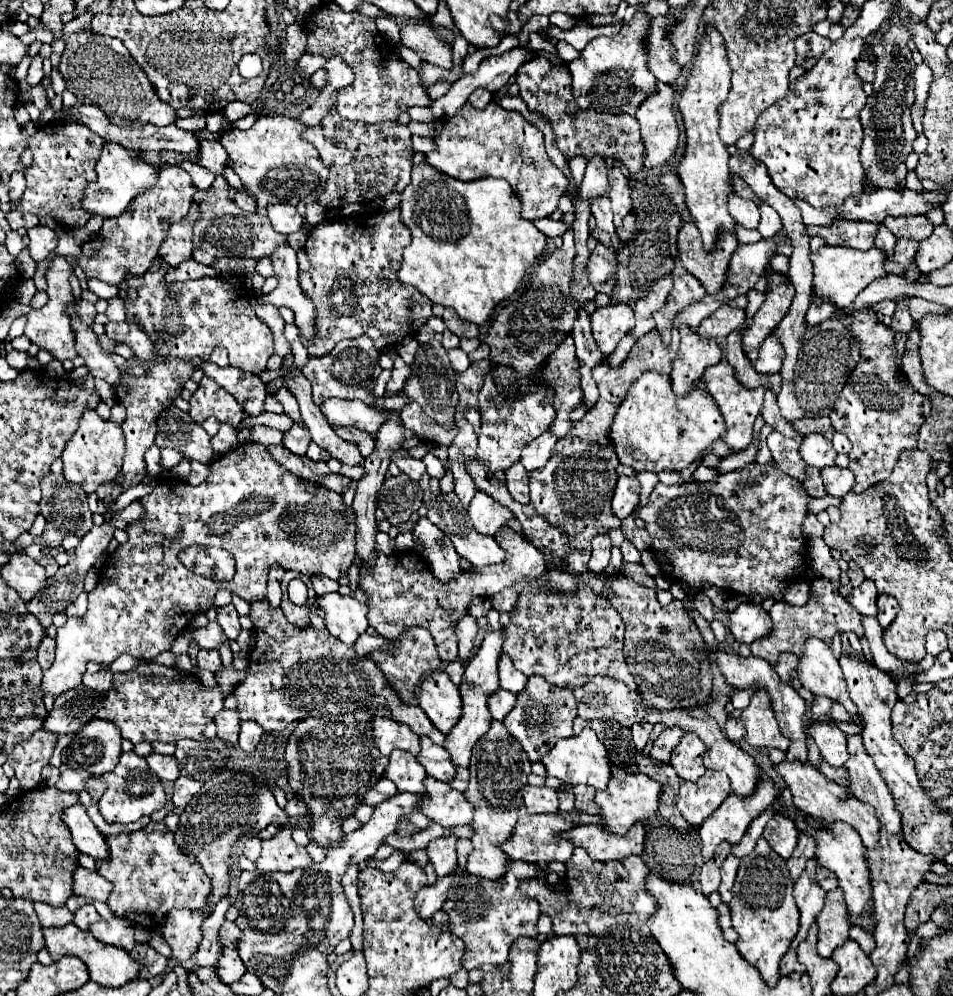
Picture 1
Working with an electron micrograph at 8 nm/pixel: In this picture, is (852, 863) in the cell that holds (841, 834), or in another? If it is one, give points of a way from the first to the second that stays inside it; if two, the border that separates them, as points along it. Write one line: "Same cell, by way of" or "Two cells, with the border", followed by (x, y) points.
Same cell, by way of (844, 849)

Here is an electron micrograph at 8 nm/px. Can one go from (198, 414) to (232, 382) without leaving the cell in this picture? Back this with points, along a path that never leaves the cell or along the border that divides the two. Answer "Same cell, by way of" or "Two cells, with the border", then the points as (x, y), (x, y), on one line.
Two cells, with the border (205, 376), (211, 377), (211, 380), (216, 381), (223, 390), (231, 393), (231, 396), (234, 396), (234, 399), (244, 408), (246, 415)

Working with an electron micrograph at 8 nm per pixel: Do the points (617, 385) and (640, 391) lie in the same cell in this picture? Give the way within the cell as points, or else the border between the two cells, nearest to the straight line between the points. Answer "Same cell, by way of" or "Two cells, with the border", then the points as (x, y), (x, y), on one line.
Two cells, with the border (612, 440), (610, 439), (610, 427), (614, 422), (618, 407), (626, 398), (630, 387), (648, 371), (670, 376)

